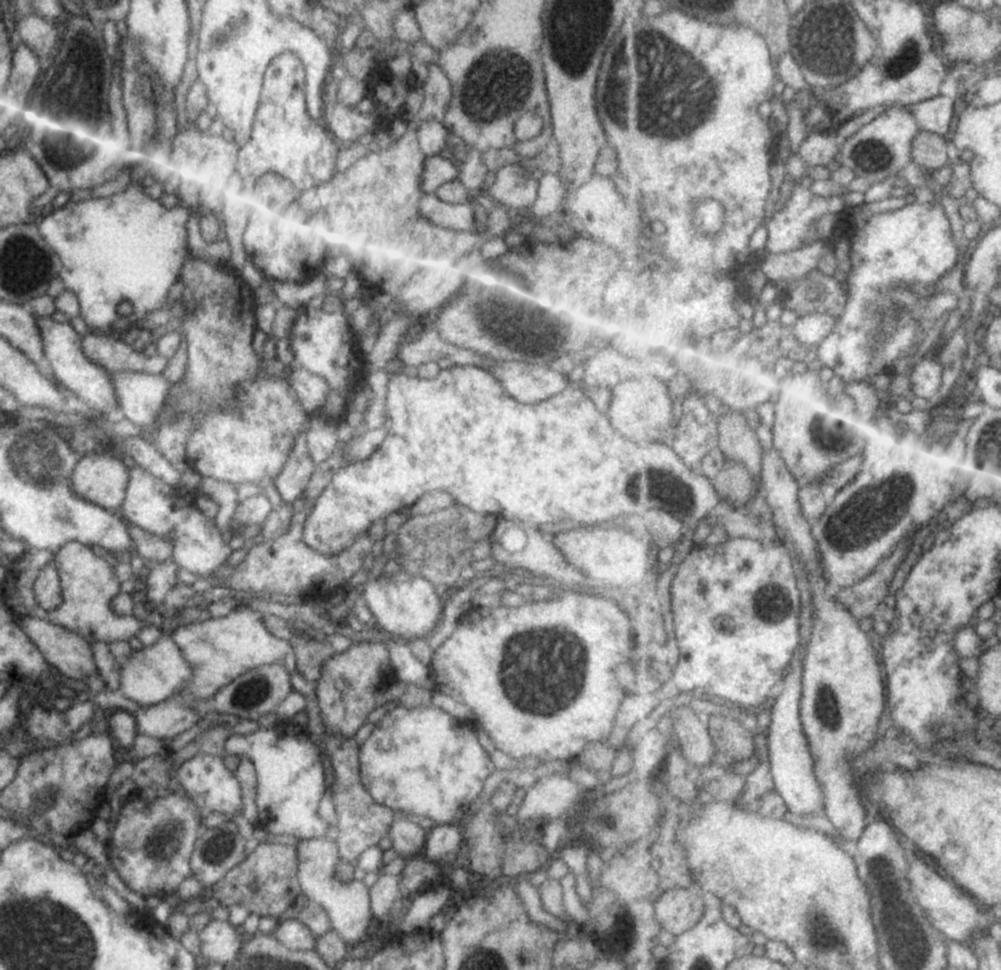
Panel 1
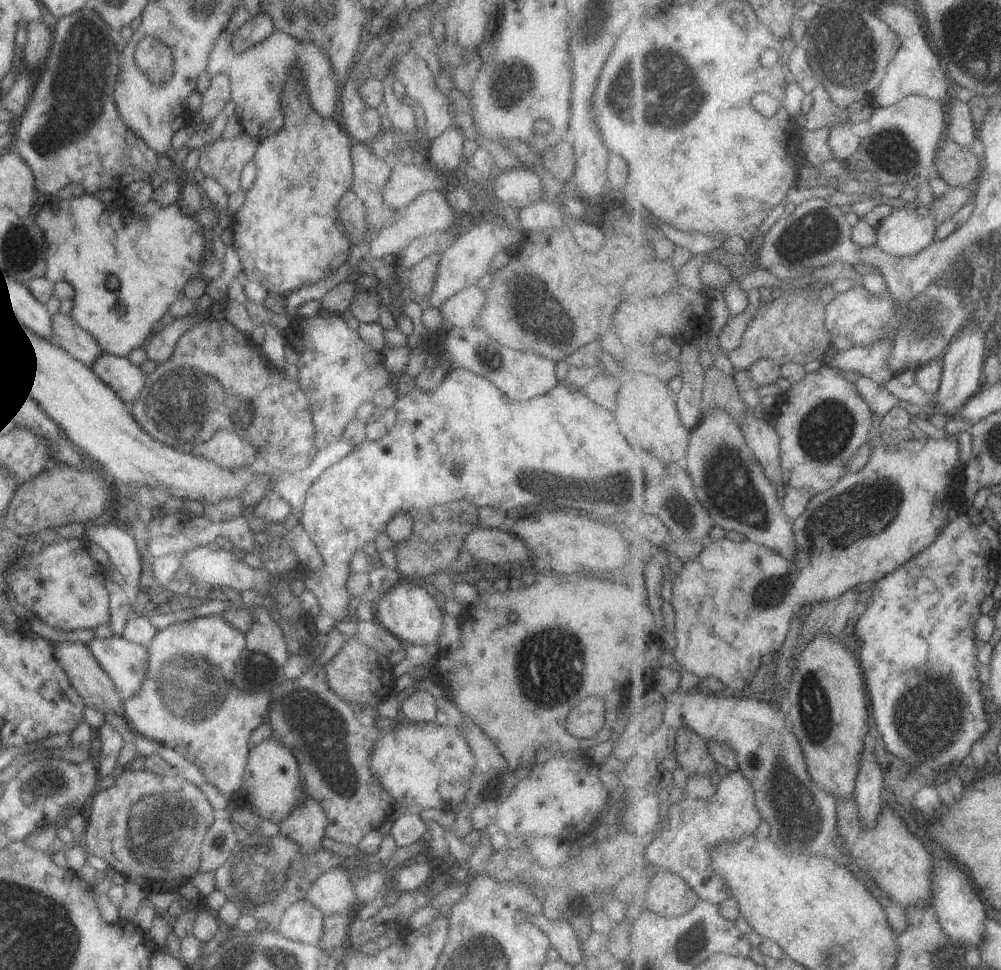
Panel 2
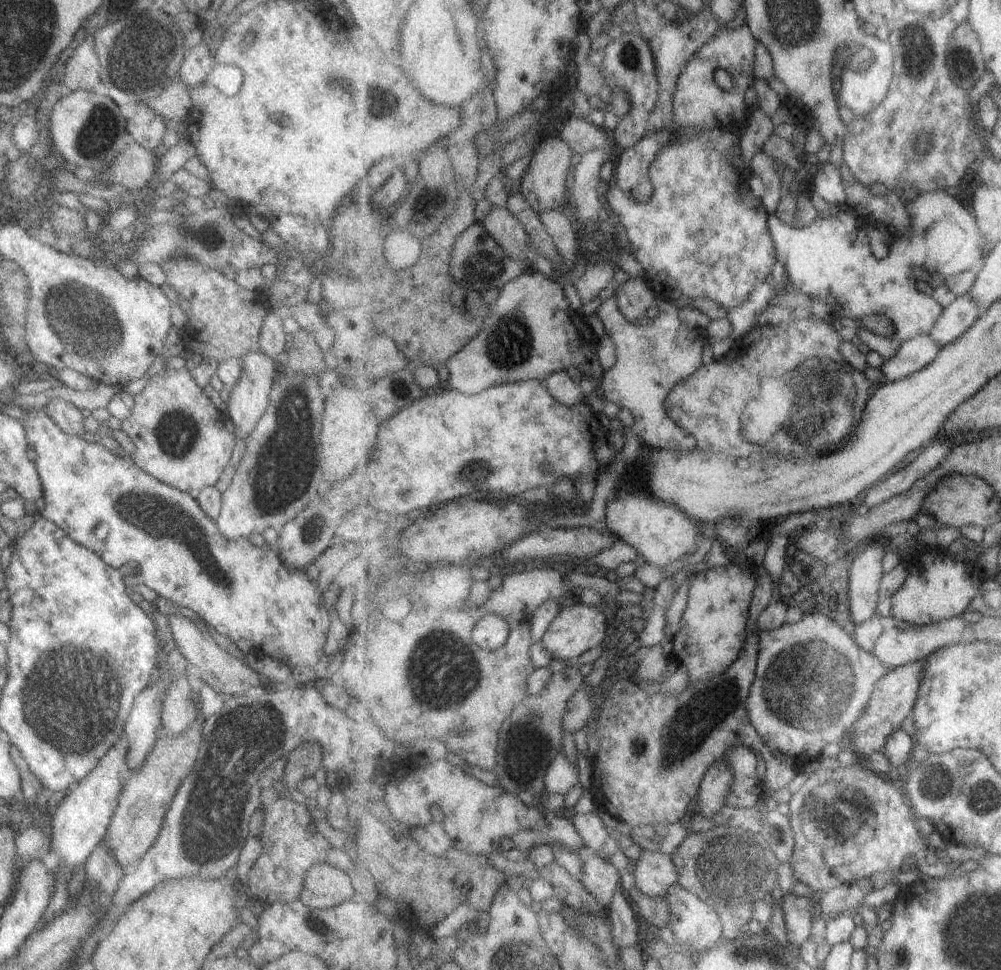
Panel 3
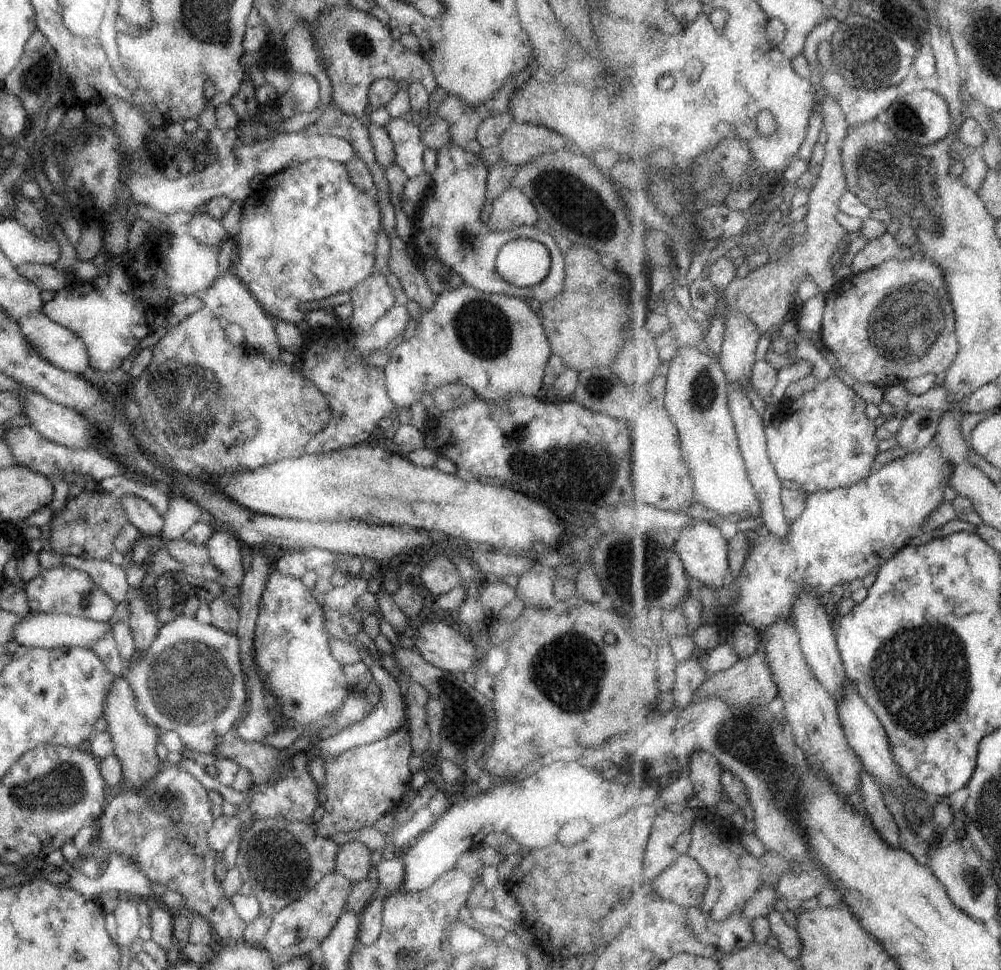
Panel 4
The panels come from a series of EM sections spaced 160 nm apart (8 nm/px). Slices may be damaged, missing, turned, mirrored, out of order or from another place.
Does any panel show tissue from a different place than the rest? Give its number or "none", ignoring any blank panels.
none

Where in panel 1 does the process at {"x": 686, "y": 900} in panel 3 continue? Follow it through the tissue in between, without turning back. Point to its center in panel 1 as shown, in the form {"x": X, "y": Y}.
{"x": 290, "y": 933}

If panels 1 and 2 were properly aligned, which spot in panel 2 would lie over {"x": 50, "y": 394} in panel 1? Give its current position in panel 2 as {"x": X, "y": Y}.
{"x": 44, "y": 392}

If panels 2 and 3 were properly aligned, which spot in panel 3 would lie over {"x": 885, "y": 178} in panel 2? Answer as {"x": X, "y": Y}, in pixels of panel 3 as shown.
{"x": 115, "y": 178}

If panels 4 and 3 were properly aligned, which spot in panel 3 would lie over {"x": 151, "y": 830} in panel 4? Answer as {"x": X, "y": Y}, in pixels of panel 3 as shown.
{"x": 849, "y": 830}

